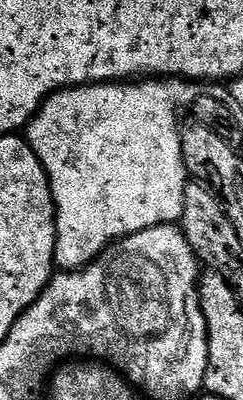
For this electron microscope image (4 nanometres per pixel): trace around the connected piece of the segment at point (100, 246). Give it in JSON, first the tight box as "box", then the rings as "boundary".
{"box":[24,77,200,271],"boundary":[[[150,77],[145,81],[119,81],[116,83],[87,83],[80,87],[66,87],[62,91],[56,91],[43,101],[42,107],[37,111],[24,128],[24,138],[36,153],[40,165],[50,178],[50,188],[54,198],[56,209],[56,249],[54,250],[55,268],[62,271],[77,271],[87,267],[97,255],[105,251],[112,243],[128,237],[132,233],[140,233],[149,227],[155,227],[161,223],[177,224],[184,213],[184,189],[188,182],[186,160],[182,158],[182,127],[178,123],[178,110],[182,106],[193,104],[194,99],[200,93],[197,82],[183,81],[174,77],[169,81],[159,81]]]}

